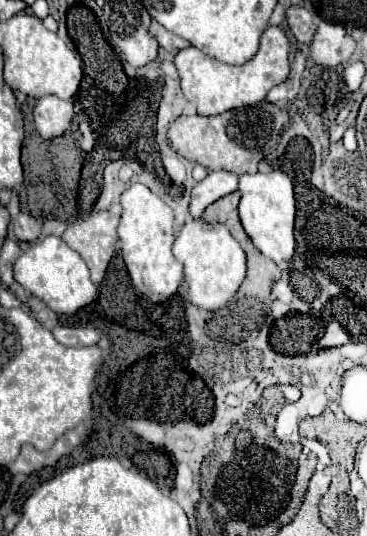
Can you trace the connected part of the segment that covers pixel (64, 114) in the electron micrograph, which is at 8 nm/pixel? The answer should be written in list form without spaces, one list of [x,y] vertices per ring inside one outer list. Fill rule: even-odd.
[[[44,95],[34,105],[34,125],[44,139],[54,139],[62,135],[74,117],[72,101],[58,99],[56,95]]]

